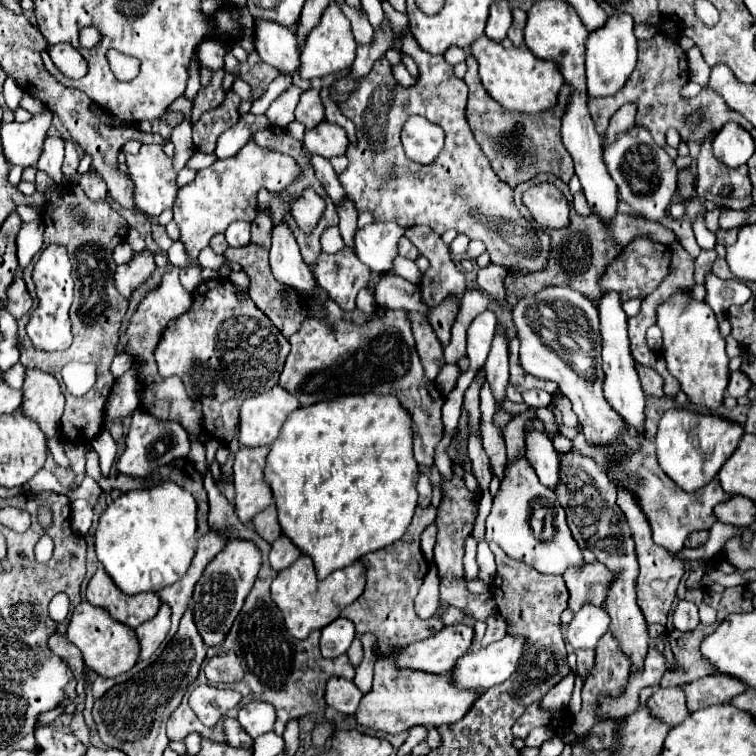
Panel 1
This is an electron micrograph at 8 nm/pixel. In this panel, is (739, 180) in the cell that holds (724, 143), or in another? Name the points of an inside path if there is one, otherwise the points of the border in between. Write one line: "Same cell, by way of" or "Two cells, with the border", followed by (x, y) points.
Two cells, with the border (719, 129), (712, 142), (715, 157), (733, 169), (747, 164)

